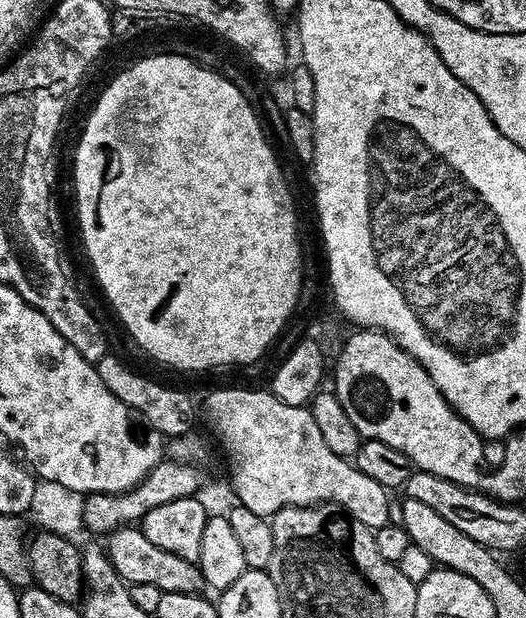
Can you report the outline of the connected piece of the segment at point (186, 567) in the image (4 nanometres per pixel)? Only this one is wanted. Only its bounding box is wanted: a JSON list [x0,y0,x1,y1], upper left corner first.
[107,525,206,593]

